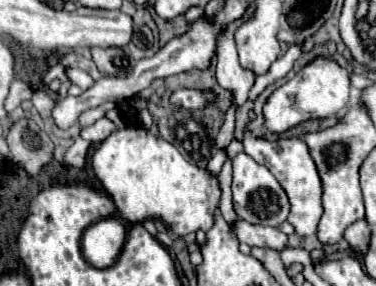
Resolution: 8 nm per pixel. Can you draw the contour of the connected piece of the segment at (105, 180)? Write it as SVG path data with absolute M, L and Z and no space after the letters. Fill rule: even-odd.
M121 128L97 144L91 164L117 206L117 214L113 218L93 222L93 226L83 234L81 252L91 266L109 268L117 260L117 254L121 254L129 226L143 222L145 218L167 222L177 236L211 230L213 210L219 208L221 200L219 176L185 162L179 150L163 138L155 138L143 128Z

